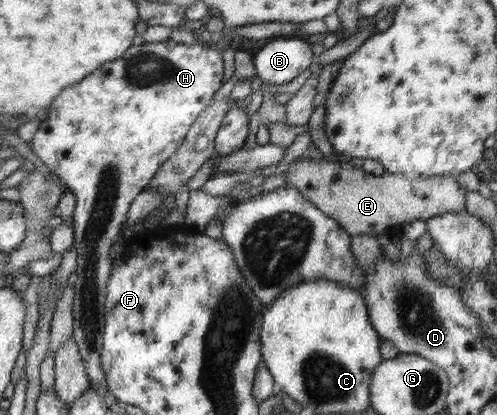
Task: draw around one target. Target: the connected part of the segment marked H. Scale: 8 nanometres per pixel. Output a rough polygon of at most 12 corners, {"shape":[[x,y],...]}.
{"shape":[[132,45],[32,152],[76,196],[73,338],[102,368],[108,252],[222,88],[218,46]]}

